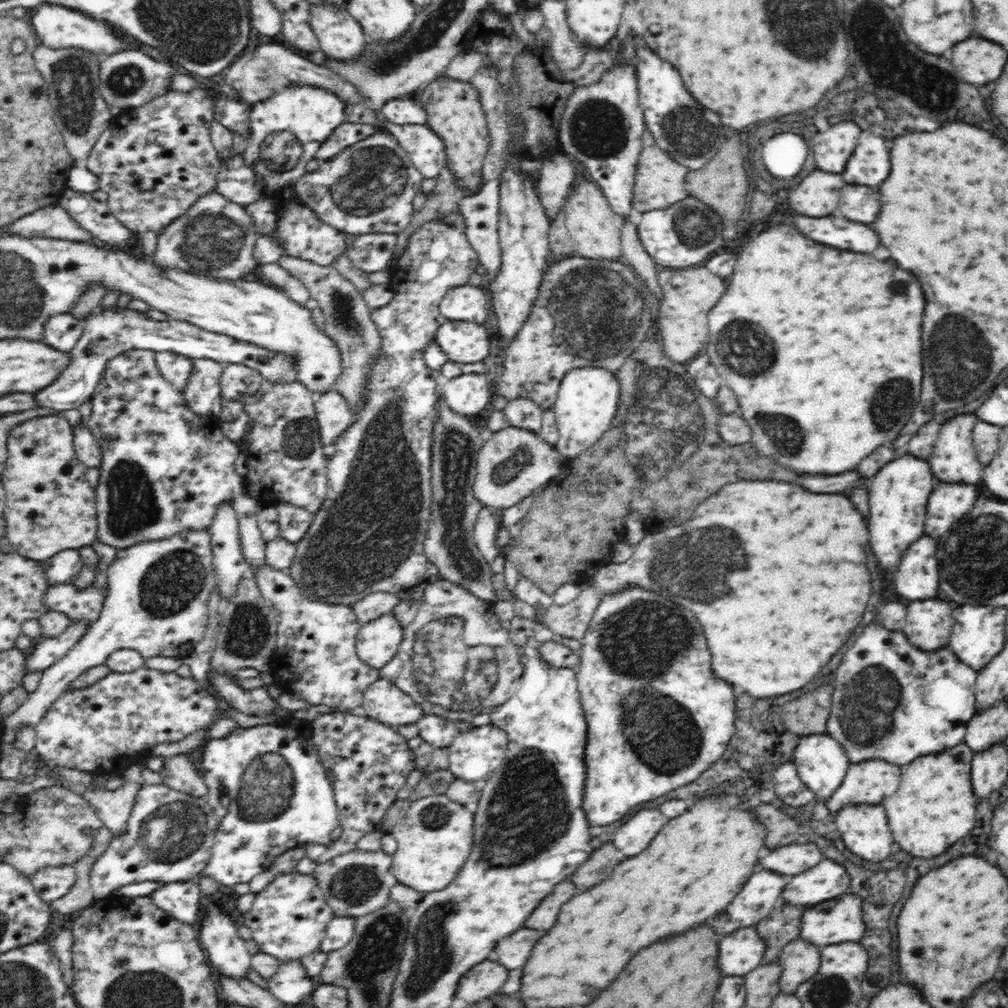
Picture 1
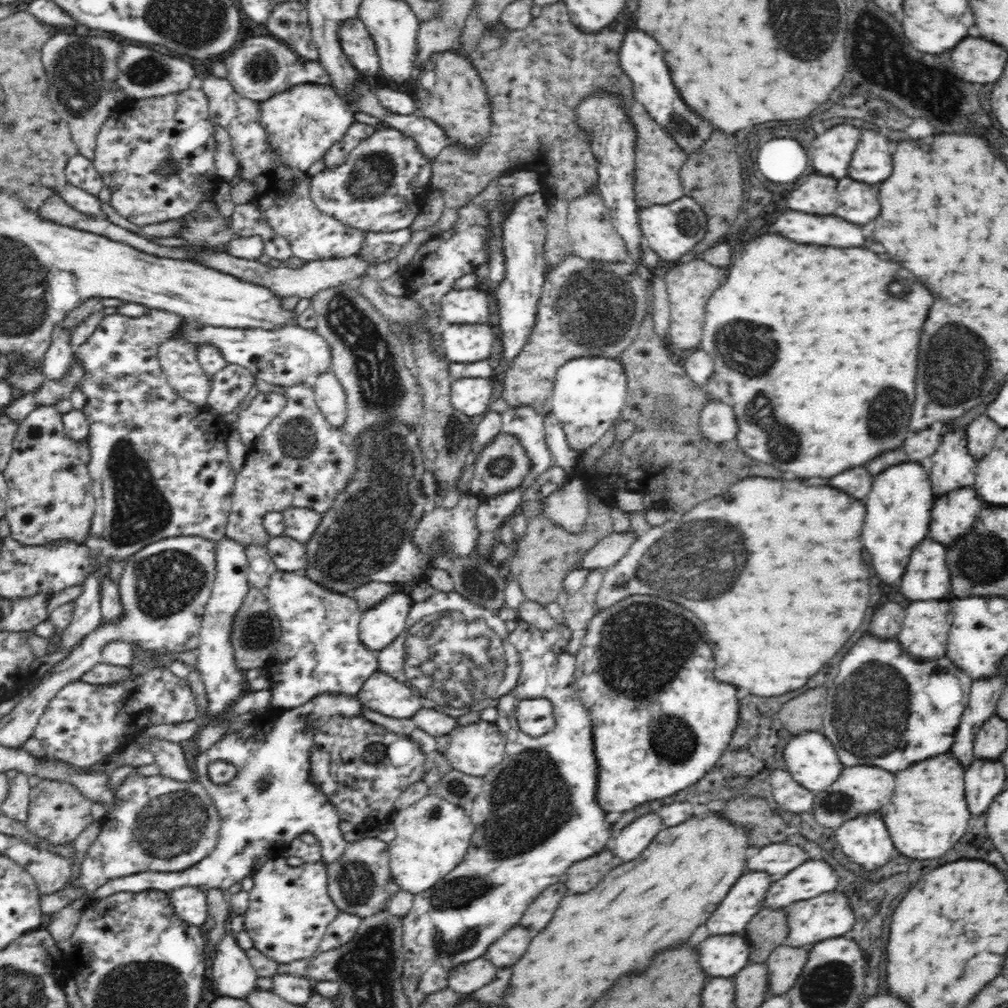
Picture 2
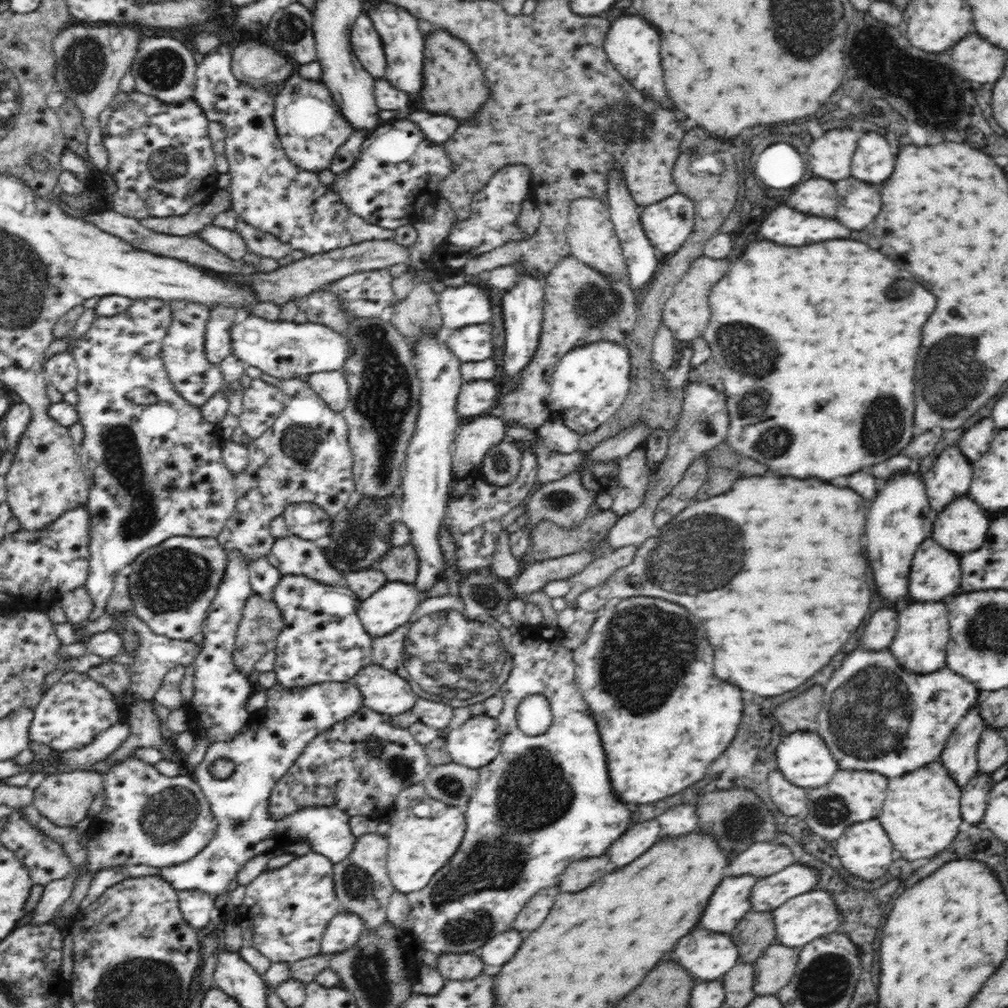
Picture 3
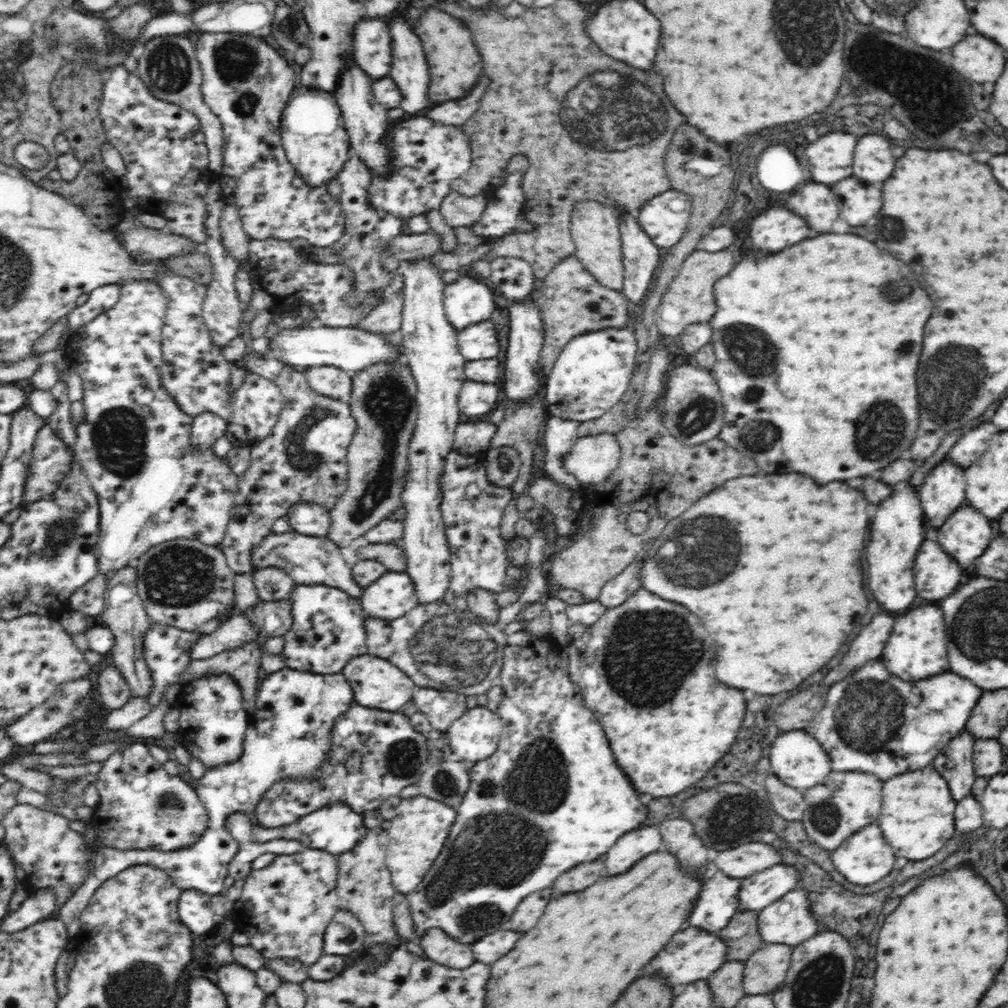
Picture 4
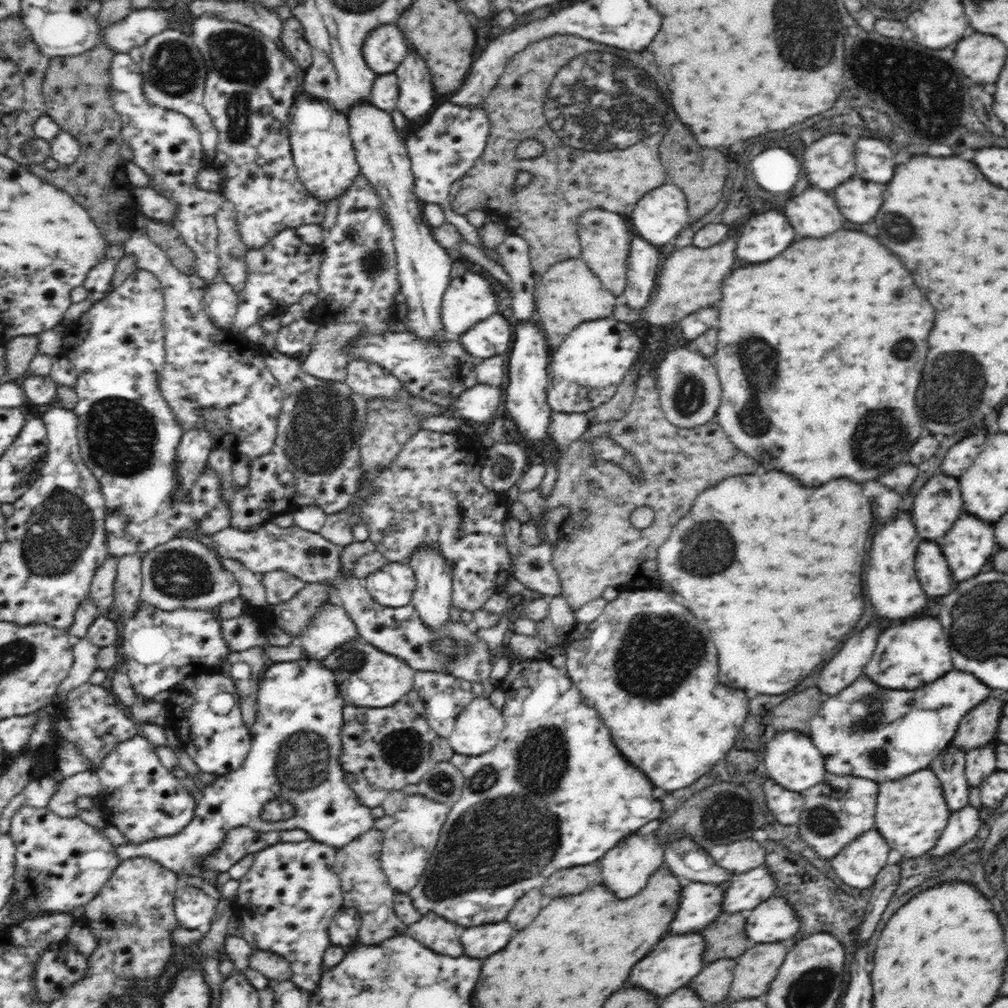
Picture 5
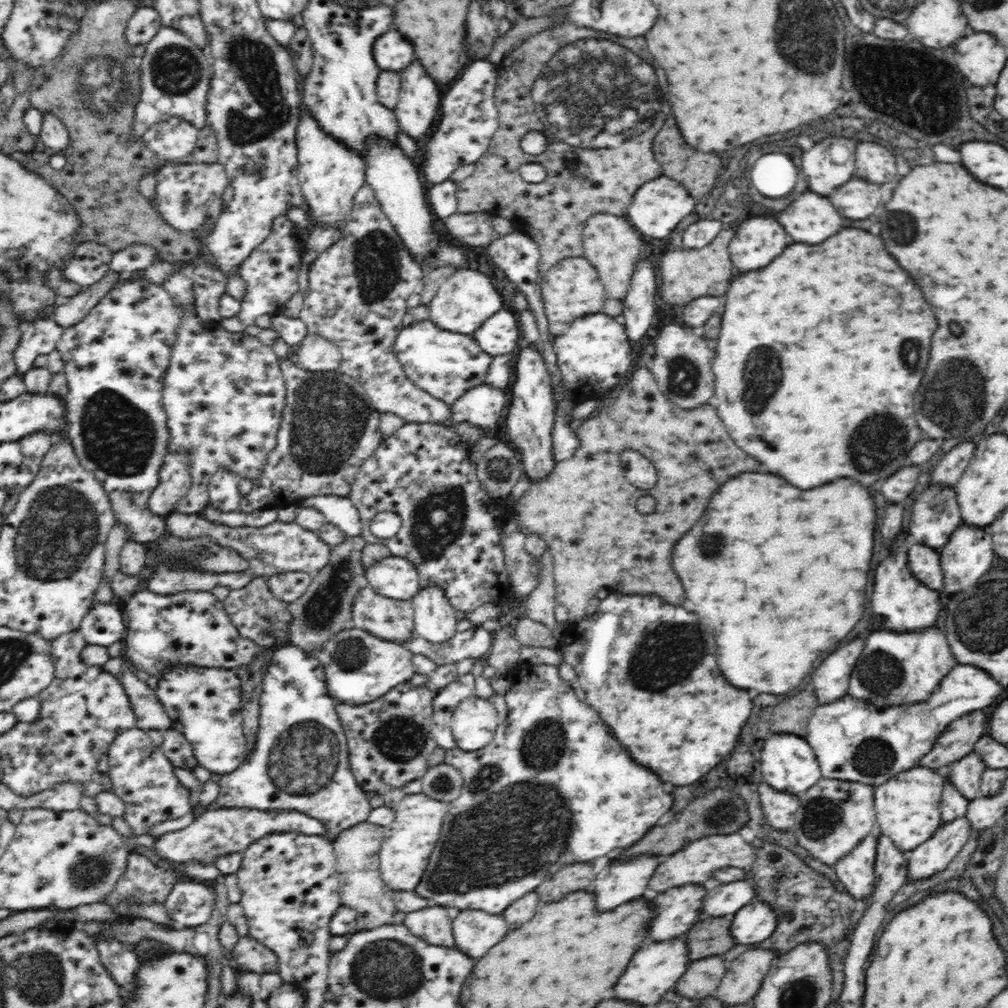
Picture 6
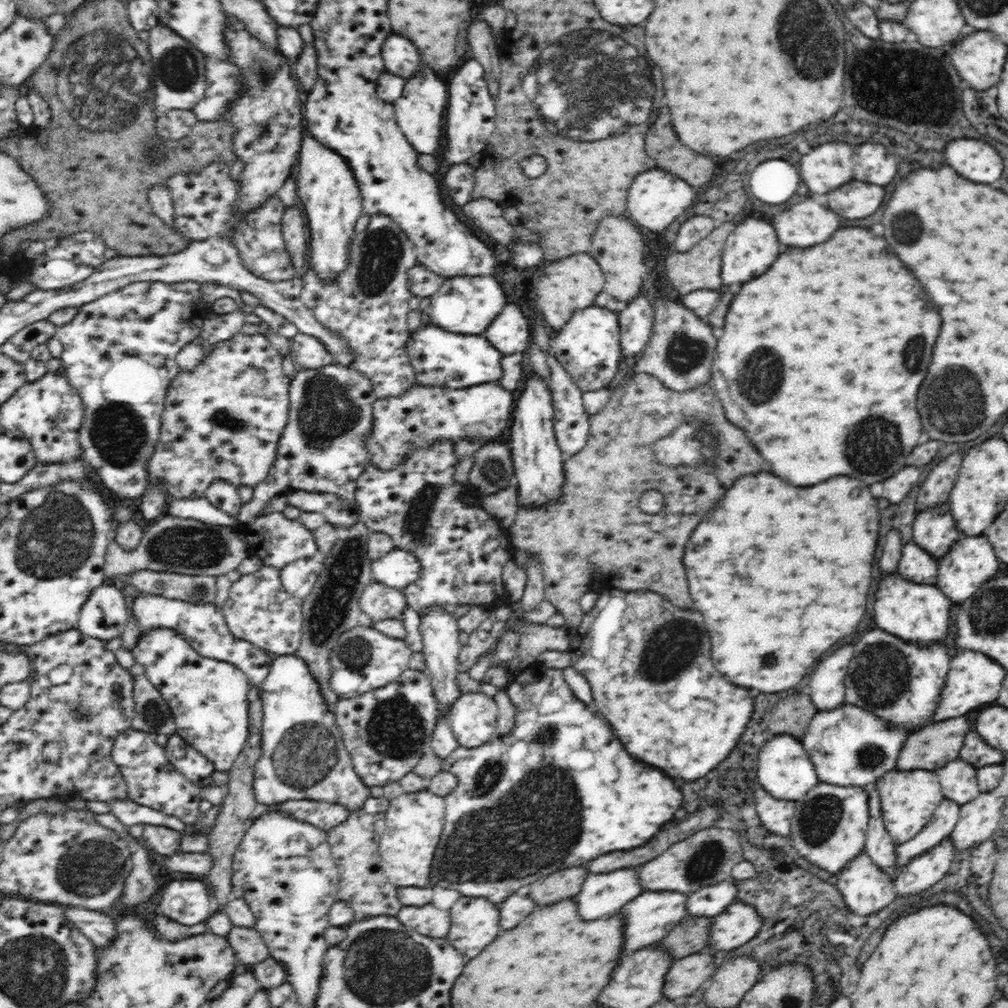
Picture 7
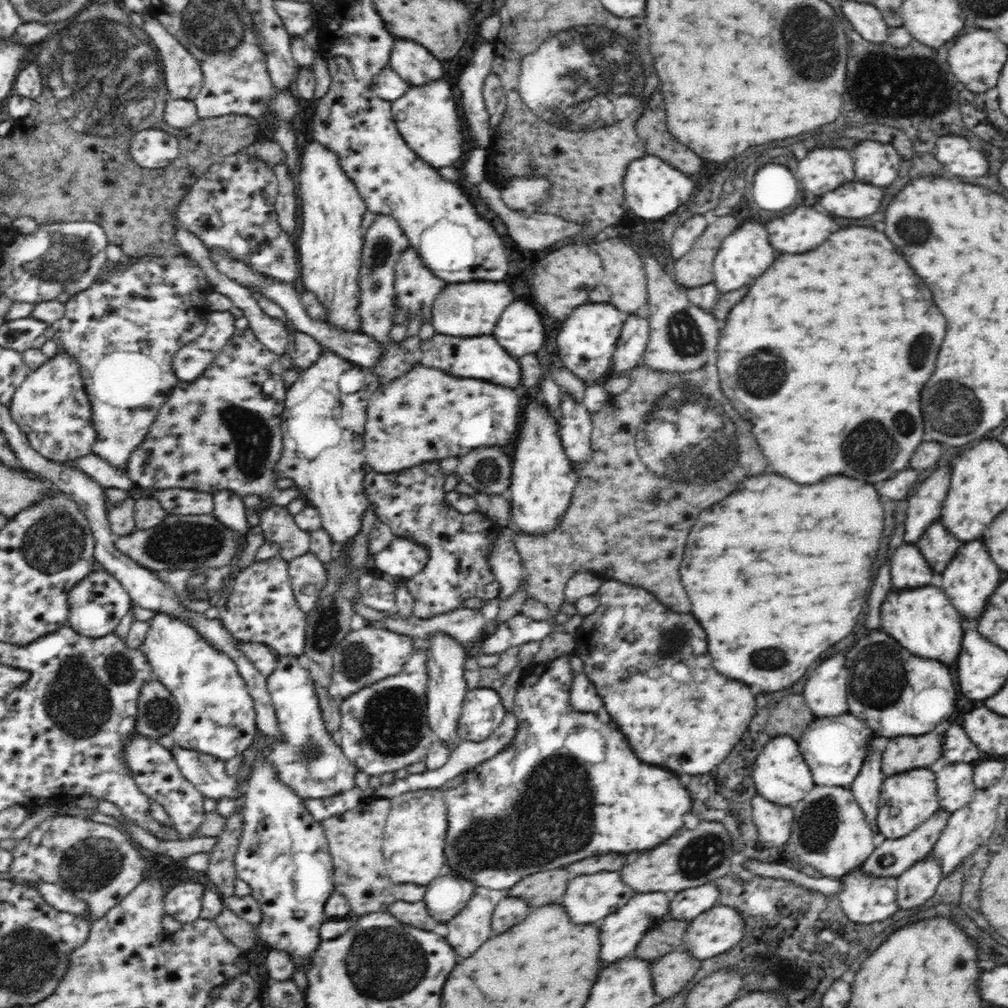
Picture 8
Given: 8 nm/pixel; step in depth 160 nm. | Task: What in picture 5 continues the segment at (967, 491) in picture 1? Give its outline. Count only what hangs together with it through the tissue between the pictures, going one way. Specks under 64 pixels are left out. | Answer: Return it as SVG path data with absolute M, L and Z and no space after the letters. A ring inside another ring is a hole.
M960 516L954 526L936 540L944 552L956 582L974 578L994 552L994 528L974 516Z

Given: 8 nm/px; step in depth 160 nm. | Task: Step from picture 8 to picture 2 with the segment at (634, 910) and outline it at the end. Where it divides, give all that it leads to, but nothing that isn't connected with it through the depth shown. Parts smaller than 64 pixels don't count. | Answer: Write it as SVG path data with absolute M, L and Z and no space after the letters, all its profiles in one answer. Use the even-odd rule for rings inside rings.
M766 872L744 874L706 922L710 934L743 933L753 916L763 909L764 896L774 879Z

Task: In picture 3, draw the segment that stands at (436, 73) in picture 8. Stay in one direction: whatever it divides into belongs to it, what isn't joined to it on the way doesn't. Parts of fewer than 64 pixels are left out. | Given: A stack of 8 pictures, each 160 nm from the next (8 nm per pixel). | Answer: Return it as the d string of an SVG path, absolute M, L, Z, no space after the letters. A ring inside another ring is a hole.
M366 12L358 16L351 28L352 48L363 67L377 79L382 79L386 70L386 57L382 39Z

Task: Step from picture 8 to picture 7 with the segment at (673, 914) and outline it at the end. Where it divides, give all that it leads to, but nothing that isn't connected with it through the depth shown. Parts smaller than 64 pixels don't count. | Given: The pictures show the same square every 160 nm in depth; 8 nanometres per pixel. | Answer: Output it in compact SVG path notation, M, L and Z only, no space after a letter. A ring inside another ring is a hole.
M722 881L699 888L688 894L686 912L692 917L714 917L722 914L736 900L738 887L735 881Z

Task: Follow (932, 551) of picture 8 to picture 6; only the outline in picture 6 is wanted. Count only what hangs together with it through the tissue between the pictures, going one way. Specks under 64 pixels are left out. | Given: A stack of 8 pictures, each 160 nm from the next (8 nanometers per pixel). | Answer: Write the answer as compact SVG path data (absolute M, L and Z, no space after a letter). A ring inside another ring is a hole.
M934 484L926 488L914 502L912 510L908 532L916 542L930 548L944 546L950 534L962 524L956 494L948 486Z

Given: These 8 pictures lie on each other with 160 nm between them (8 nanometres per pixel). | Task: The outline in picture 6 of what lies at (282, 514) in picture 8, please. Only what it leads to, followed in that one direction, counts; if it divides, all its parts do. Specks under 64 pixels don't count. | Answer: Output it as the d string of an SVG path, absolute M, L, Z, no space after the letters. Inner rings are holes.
M173 512L167 516L166 528L169 534L178 538L200 538L207 536L222 548L235 550L248 561L249 568L257 576L269 577L282 572L300 571L311 575L322 570L330 558L331 546L326 544L316 532L308 531L295 522L284 523L278 520L260 528L249 526L230 527L224 524L210 523L200 514L179 514Z

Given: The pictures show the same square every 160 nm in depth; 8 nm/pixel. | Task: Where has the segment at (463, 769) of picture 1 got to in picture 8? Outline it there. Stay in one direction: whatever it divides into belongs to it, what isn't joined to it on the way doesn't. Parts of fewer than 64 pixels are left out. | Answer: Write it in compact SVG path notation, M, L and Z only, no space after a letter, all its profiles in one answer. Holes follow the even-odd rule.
M490 687L467 691L458 722L458 737L461 741L483 742L504 721L506 712L498 691Z

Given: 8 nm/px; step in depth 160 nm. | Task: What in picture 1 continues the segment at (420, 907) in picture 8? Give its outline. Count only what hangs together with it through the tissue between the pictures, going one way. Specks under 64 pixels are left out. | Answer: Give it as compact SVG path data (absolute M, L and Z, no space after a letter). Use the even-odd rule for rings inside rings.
M484 960L470 968L456 986L456 997L466 1000L468 1004L478 1002L496 994L508 978L508 970L500 962Z

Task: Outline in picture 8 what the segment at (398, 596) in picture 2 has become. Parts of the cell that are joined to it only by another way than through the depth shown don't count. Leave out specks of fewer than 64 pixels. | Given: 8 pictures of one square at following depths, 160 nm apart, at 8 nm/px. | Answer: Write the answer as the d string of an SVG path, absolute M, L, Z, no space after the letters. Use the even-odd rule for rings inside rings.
M398 536L388 548L372 555L371 568L375 574L388 579L408 579L420 574L428 559L425 546Z

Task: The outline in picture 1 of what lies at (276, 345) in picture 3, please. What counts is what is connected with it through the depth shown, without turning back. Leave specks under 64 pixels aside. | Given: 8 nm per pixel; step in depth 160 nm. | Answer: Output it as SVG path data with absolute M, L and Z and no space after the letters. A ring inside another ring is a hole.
M110 308L110 310L96 310L90 314L89 319L83 326L80 340L69 352L70 365L64 373L50 386L36 392L36 403L38 406L54 408L54 410L74 410L81 404L90 401L96 385L101 380L109 360L116 358L118 354L126 350L150 350L156 352L175 352L191 359L210 358L220 364L244 364L256 370L265 381L272 383L294 382L298 380L296 375L296 363L291 356L278 354L266 350L261 346L240 342L229 336L210 332L198 328L193 324L168 319L165 321L152 320L148 315L124 308Z

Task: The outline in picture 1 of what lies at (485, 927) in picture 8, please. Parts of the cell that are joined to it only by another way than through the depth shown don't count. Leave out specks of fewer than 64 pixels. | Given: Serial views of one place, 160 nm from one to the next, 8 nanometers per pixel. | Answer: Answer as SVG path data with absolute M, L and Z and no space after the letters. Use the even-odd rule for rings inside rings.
M520 928L512 936L506 936L506 940L498 942L498 946L494 948L494 956L508 970L522 968L528 962L530 952L538 940L540 940L538 930Z

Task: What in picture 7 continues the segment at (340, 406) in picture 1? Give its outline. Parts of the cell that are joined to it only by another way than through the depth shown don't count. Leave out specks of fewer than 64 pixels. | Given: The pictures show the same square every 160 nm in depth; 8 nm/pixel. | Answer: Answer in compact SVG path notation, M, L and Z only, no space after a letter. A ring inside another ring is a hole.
M300 332L290 339L290 355L299 370L318 369L336 363L334 355L320 339Z

